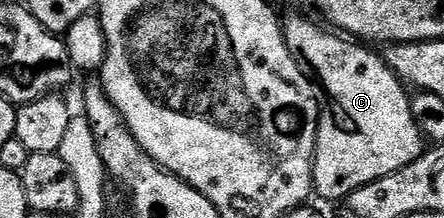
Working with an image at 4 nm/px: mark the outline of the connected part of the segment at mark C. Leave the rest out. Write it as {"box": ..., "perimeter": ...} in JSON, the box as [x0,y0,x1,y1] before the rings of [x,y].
{"box":[282,16,424,201],"perimeter":[[[290,16],[282,20],[284,42],[292,58],[309,69],[334,107],[334,124],[322,122],[318,125],[318,141],[314,147],[314,191],[326,200],[345,201],[360,186],[376,182],[376,178],[396,174],[396,170],[416,162],[424,151],[424,137],[412,116],[411,93],[407,85],[398,79],[398,74],[386,65],[385,59],[379,53],[377,56],[373,47],[326,28],[313,24],[306,16]]]}

